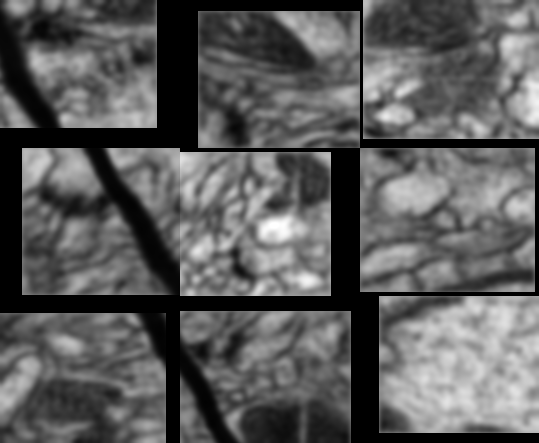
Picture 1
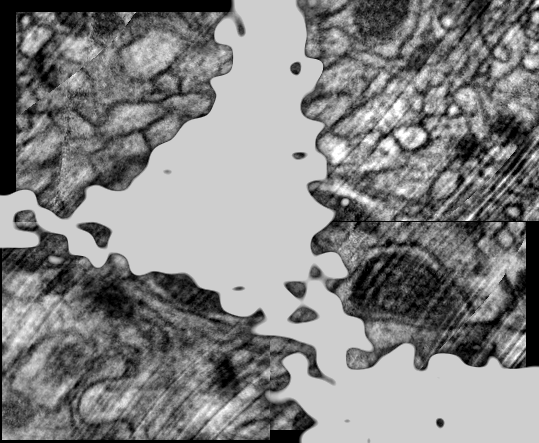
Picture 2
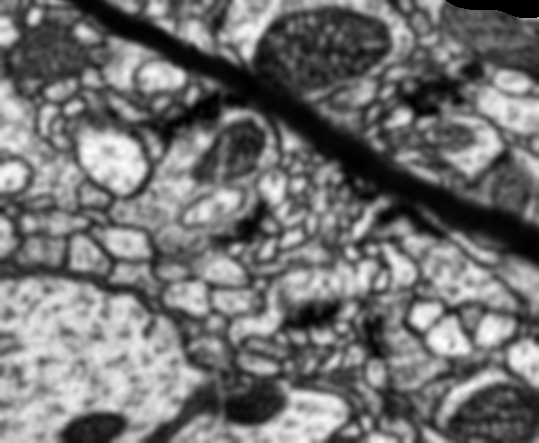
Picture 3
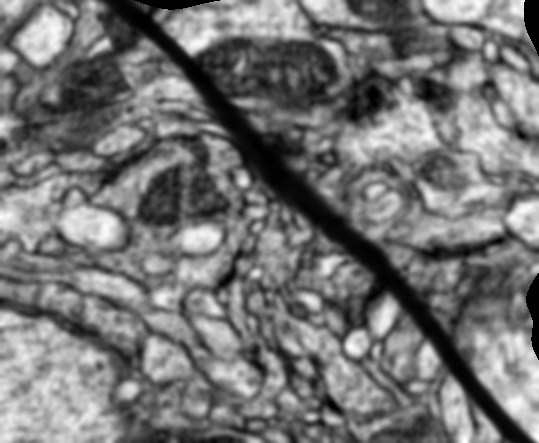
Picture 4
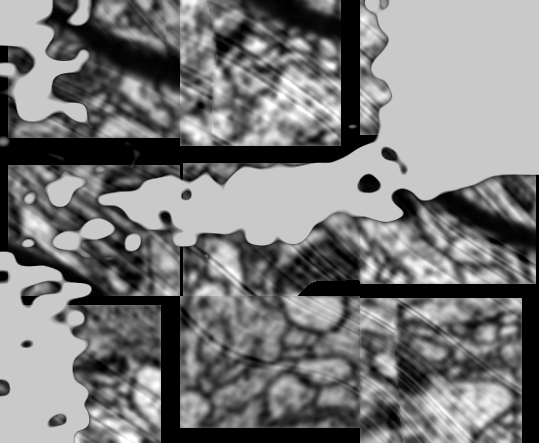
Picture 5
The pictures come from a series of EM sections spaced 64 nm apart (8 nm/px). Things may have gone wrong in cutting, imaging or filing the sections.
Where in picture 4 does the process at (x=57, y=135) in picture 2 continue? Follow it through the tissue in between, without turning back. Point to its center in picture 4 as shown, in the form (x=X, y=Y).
(x=220, y=338)

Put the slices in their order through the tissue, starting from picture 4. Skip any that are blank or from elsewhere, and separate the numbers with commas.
4, 1, 2, 3, 5

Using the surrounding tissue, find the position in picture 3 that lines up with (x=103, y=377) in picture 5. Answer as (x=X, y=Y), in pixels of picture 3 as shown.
(x=454, y=80)

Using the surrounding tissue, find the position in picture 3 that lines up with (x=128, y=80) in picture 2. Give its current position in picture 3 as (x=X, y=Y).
(x=143, y=205)

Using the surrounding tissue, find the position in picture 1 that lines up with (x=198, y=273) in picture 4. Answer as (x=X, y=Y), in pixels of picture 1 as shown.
(x=272, y=262)

